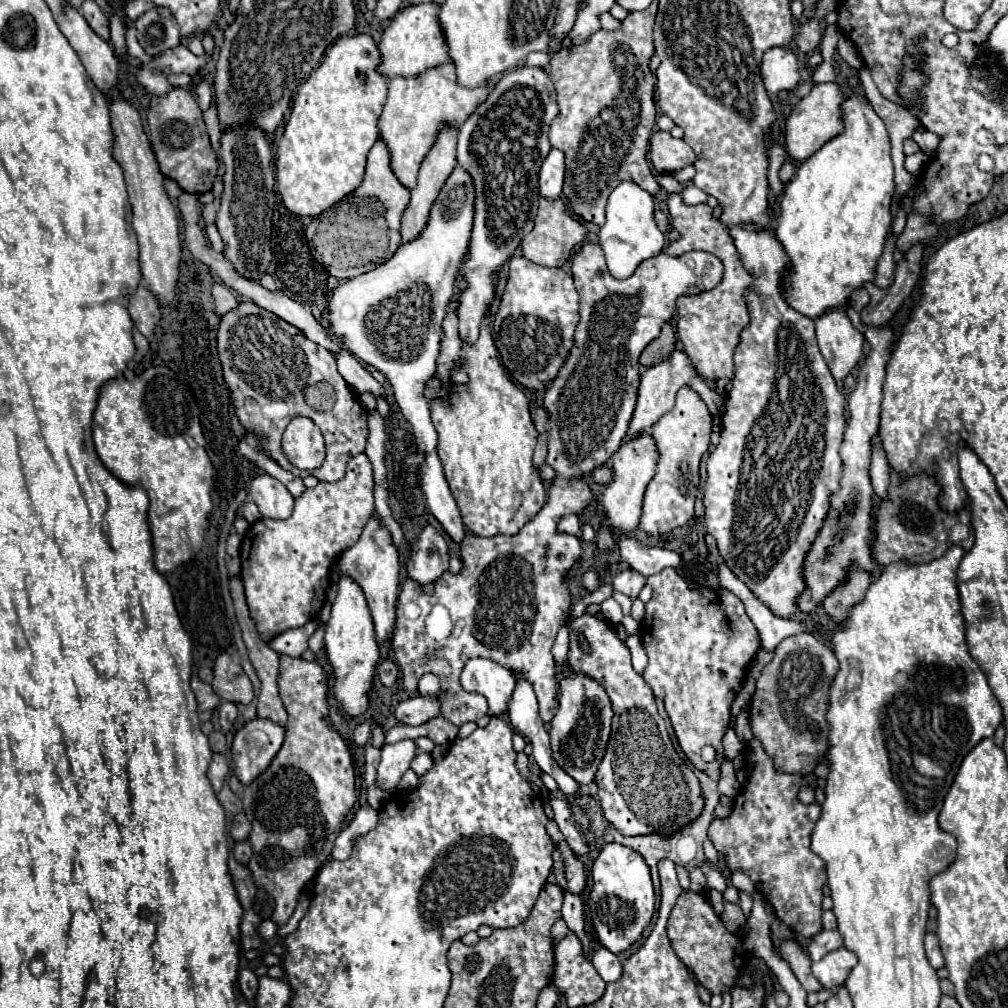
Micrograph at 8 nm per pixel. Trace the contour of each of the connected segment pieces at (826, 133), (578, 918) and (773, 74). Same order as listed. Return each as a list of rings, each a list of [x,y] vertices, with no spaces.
[[[814,84],[812,92],[802,98],[790,112],[784,128],[784,146],[790,156],[790,160],[804,162],[808,160],[816,150],[820,150],[828,140],[838,136],[842,132],[842,118],[840,118],[840,104],[844,102],[844,92],[838,88],[838,84]]]
[[[566,892],[566,894],[564,894],[564,906],[562,906],[562,918],[566,920],[568,928],[580,938],[580,942],[582,942],[582,946],[584,946],[584,952],[588,954],[590,942],[588,942],[586,932],[584,932],[582,914],[584,914],[584,912],[582,912],[582,900],[580,900],[580,896]]]
[[[770,48],[764,54],[760,72],[768,94],[776,94],[780,90],[794,90],[800,80],[798,60],[788,48]]]

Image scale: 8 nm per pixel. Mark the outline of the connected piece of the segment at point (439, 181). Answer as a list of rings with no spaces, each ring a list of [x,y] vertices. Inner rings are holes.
[[[444,126],[436,138],[436,144],[432,146],[432,150],[428,152],[428,156],[424,158],[422,166],[420,166],[420,176],[418,176],[418,184],[416,188],[410,190],[410,204],[408,208],[404,210],[404,218],[402,218],[402,226],[400,226],[400,234],[402,234],[402,242],[400,244],[408,244],[412,240],[416,240],[420,236],[420,232],[424,230],[426,222],[428,222],[428,214],[430,214],[430,208],[434,204],[434,200],[438,198],[438,192],[440,188],[444,186],[446,178],[450,176],[450,172],[454,170],[456,166],[456,130],[454,128],[448,128]]]

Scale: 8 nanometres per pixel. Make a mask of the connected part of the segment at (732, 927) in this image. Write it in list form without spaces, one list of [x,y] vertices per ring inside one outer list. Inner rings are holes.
[[[724,902],[722,920],[724,920],[724,924],[728,926],[730,932],[740,932],[744,928],[744,924],[746,924],[746,918],[744,918],[740,906],[732,904],[732,902]]]

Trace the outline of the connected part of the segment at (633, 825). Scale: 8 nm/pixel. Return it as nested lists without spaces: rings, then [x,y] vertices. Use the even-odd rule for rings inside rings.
[[[590,614],[570,626],[568,662],[574,670],[590,674],[602,684],[612,700],[614,720],[606,756],[596,772],[598,798],[604,818],[624,836],[672,834],[694,820],[704,806],[702,790],[690,768],[682,762],[660,718],[654,694],[644,678],[632,668],[630,650],[618,640],[614,624]]]

